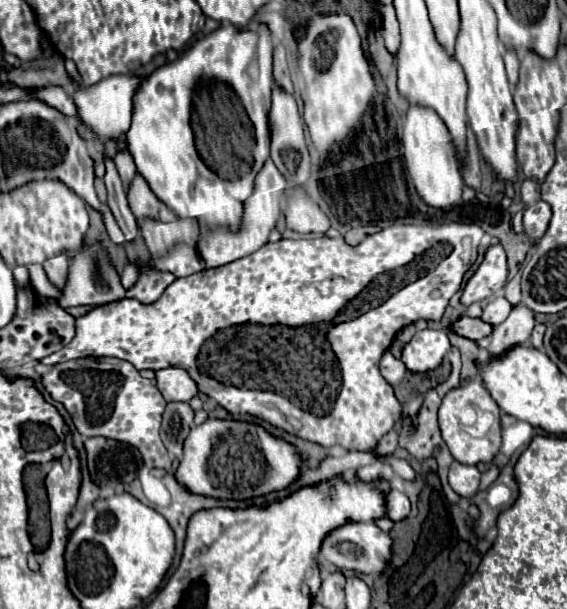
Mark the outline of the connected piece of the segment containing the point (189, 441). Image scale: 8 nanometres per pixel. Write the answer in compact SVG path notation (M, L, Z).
M207 419L203 425L193 427L189 437L185 439L183 459L177 469L177 481L181 481L181 485L185 485L187 489L193 489L193 493L209 495L215 499L251 499L291 485L297 479L299 471L301 459L295 453L295 449L289 443L271 437L263 427L233 419L229 421Z

